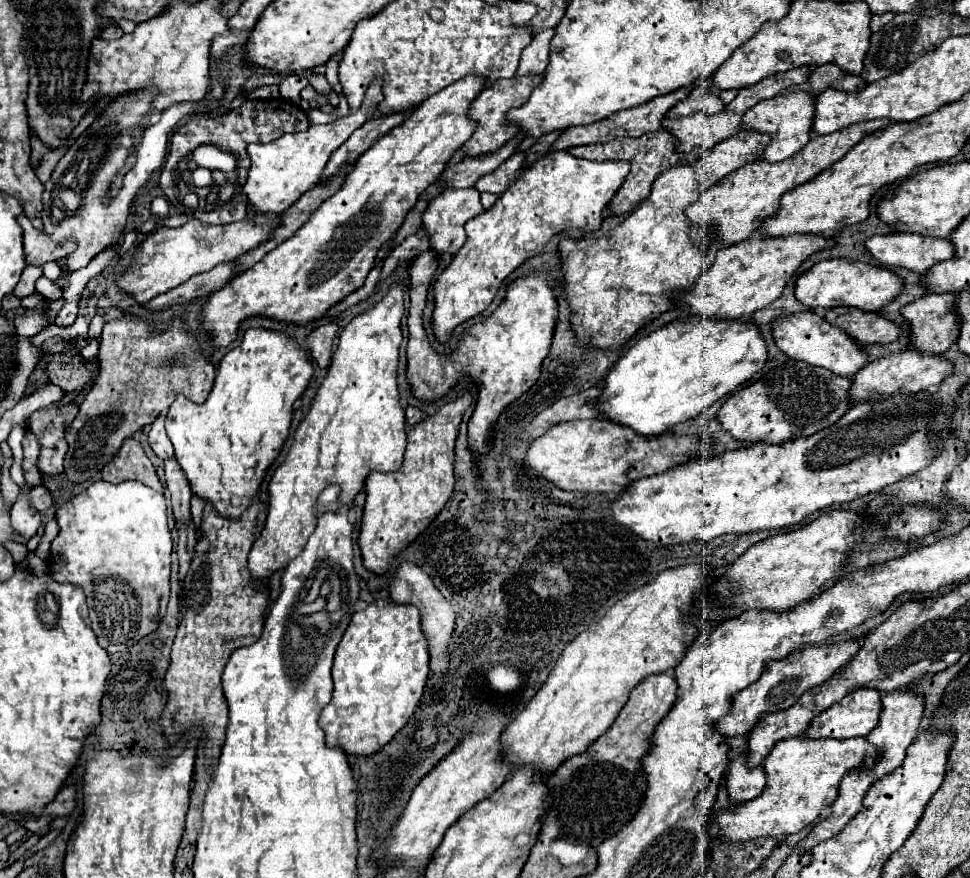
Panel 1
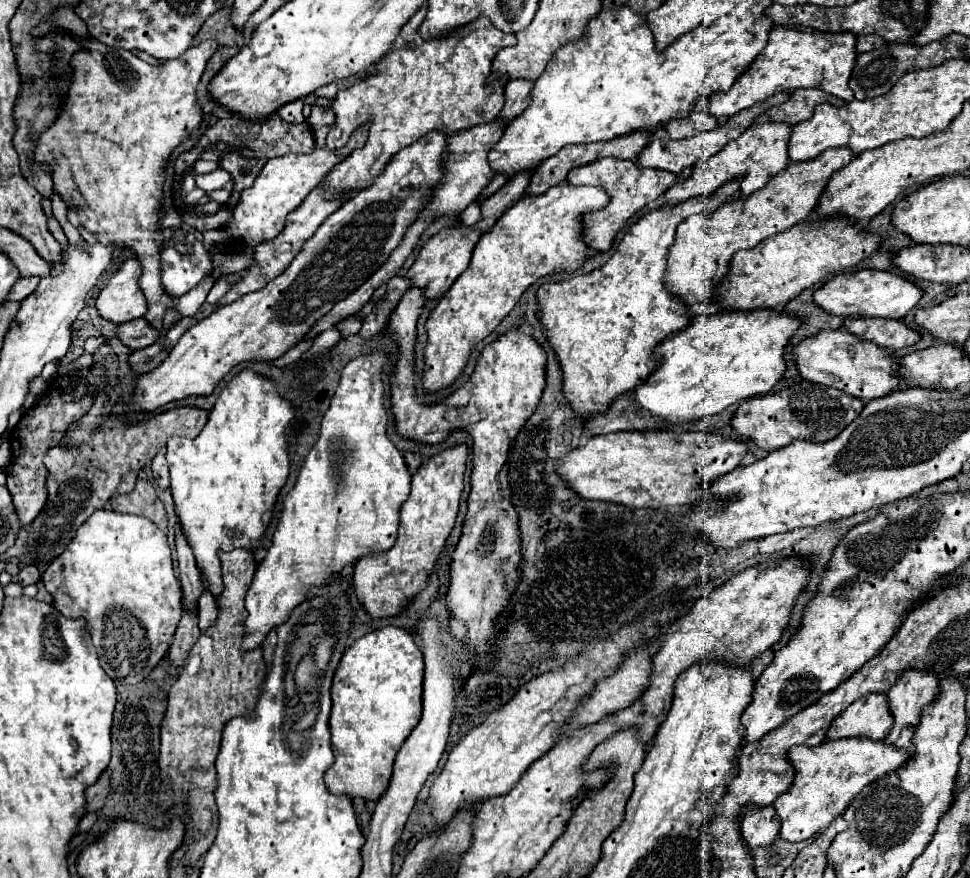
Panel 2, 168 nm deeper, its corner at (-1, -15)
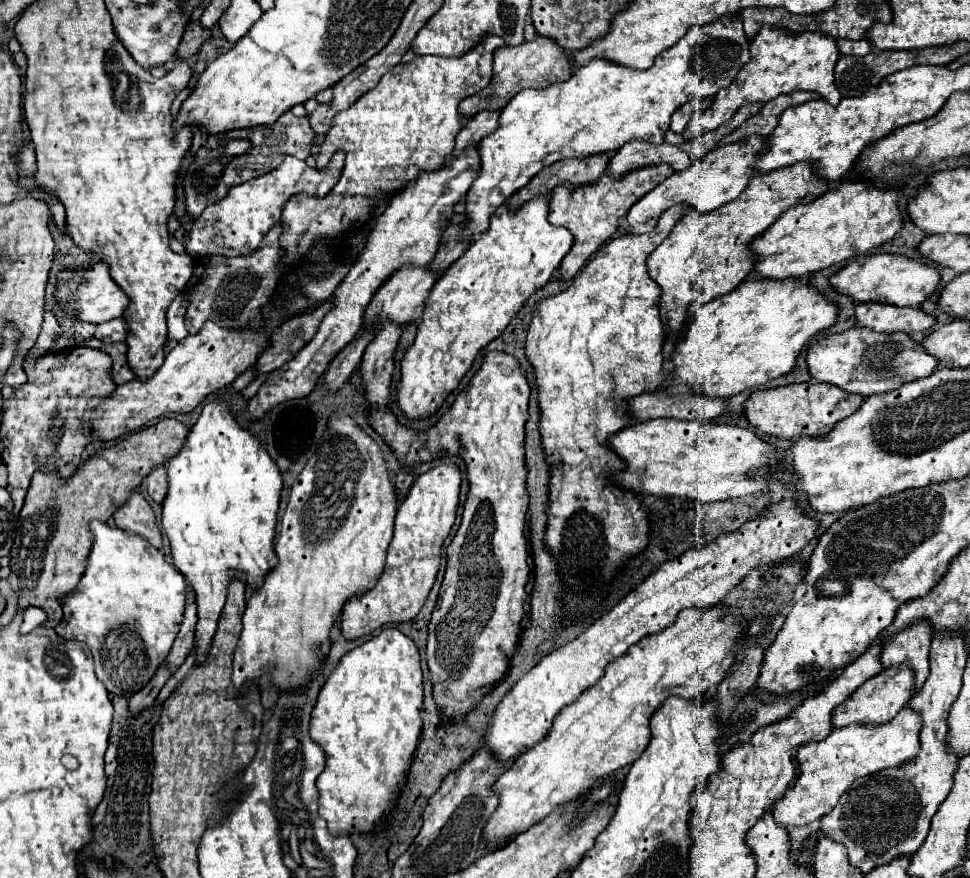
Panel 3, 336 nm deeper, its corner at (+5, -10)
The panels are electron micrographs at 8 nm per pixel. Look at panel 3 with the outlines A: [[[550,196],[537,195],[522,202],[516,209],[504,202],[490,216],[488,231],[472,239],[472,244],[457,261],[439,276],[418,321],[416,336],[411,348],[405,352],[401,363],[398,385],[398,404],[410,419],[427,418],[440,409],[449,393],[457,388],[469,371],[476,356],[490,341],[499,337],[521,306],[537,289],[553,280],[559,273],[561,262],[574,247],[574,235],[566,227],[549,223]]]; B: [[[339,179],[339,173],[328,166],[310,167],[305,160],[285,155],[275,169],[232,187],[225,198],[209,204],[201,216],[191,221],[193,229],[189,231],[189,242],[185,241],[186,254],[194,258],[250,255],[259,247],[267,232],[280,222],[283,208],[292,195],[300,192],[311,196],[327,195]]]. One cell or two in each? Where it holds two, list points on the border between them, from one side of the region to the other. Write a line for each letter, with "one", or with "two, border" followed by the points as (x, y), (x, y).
A: one
B: one

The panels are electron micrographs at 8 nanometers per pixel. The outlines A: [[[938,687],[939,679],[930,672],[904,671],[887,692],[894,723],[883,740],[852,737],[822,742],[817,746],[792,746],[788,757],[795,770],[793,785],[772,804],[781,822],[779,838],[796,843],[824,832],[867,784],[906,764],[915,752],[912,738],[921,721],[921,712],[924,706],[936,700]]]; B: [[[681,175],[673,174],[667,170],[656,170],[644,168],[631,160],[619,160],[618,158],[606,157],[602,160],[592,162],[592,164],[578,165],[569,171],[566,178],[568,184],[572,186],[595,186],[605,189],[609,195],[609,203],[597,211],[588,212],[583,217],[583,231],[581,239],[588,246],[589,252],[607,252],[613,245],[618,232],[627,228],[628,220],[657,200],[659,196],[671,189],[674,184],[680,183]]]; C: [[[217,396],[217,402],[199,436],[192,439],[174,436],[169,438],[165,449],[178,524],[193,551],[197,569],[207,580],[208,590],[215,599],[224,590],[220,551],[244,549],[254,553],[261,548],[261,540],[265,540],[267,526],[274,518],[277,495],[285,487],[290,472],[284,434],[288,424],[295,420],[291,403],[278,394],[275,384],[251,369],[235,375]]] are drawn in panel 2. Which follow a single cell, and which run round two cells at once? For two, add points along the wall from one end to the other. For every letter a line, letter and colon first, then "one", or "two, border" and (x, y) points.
A: two, border (884, 739), (892, 746), (903, 747), (910, 756)
B: one
C: one

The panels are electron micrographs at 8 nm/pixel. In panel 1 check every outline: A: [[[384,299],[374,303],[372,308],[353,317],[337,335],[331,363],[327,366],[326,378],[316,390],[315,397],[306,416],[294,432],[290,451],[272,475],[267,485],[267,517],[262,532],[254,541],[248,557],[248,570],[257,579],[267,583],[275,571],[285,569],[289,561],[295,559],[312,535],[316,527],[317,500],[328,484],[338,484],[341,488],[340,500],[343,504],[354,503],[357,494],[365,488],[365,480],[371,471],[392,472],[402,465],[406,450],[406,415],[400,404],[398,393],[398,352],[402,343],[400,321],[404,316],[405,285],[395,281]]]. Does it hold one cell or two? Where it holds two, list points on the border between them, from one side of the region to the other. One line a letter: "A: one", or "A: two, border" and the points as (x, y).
A: one

